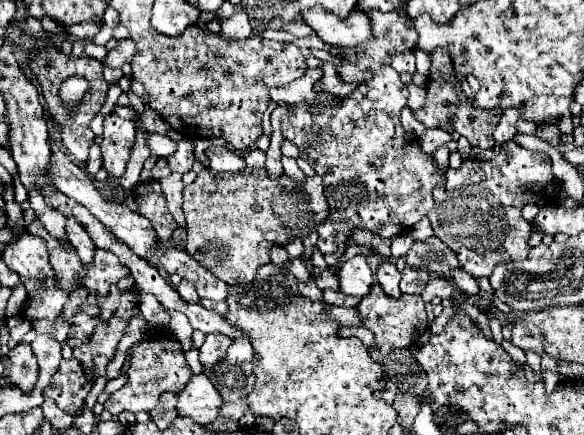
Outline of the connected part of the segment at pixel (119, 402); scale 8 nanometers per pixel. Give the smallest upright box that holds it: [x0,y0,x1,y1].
[104,338,192,416]

